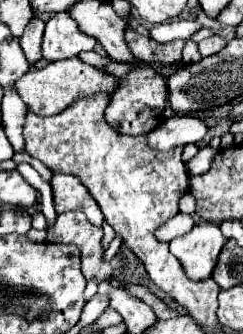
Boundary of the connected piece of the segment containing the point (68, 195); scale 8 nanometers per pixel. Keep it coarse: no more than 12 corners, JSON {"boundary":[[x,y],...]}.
{"boundary":[[54,175],[56,213],[82,211],[102,227],[94,197],[74,175]]}

